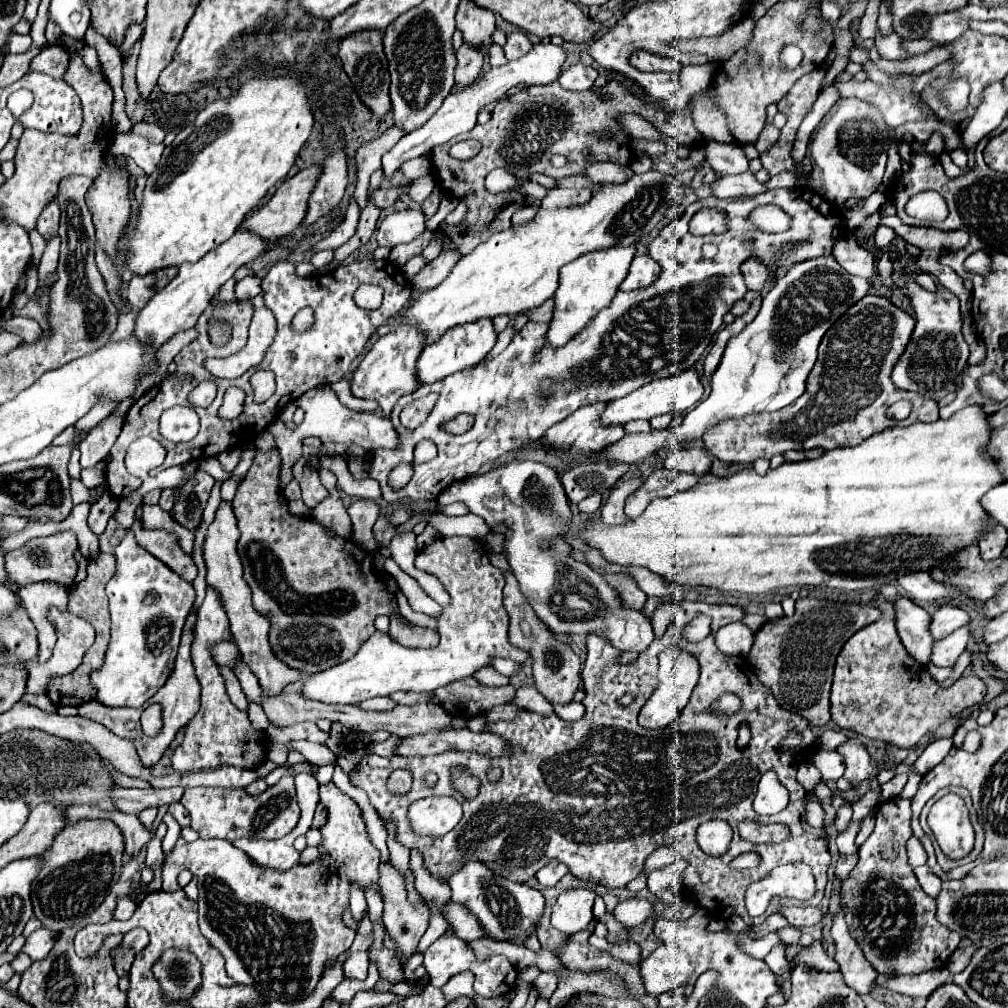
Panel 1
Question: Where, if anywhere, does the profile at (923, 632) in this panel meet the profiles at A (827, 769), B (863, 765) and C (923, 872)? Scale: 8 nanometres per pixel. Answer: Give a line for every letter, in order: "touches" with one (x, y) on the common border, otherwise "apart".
A: apart
B: apart
C: apart

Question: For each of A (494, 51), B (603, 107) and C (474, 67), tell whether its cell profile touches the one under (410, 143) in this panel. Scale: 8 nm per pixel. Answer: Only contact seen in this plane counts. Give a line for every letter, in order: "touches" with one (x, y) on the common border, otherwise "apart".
A: touches (499, 65)
B: touches (539, 84)
C: touches (471, 84)

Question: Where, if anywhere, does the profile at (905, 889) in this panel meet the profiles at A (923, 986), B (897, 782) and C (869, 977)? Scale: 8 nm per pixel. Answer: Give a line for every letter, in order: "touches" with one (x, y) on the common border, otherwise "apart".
A: touches (914, 974)
B: touches (888, 799)
C: touches (857, 942)

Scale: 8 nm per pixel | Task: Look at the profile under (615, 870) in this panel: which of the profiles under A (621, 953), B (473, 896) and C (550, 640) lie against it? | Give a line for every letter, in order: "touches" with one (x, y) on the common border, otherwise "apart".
A: apart
B: touches (487, 867)
C: touches (580, 671)

